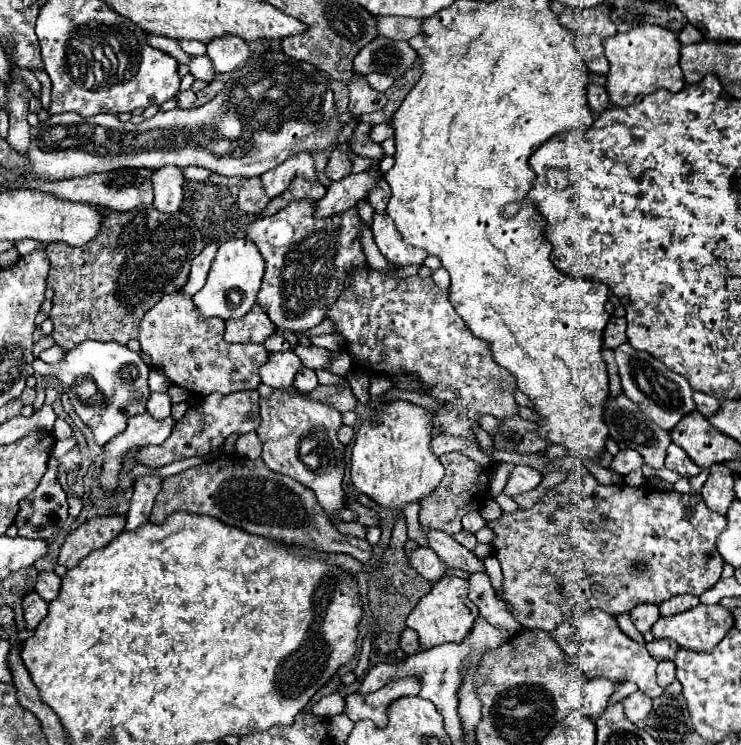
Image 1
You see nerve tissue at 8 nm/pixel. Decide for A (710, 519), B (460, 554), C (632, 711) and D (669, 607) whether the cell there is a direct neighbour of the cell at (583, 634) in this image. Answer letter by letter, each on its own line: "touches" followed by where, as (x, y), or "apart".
A: touches (582, 612)
B: apart
C: touches (644, 694)
D: apart

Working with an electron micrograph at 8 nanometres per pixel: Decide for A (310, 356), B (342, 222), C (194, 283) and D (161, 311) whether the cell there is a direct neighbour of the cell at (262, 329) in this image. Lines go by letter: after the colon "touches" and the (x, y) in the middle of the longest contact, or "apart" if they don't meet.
A: apart
B: touches (268, 315)
C: apart
D: touches (237, 342)

